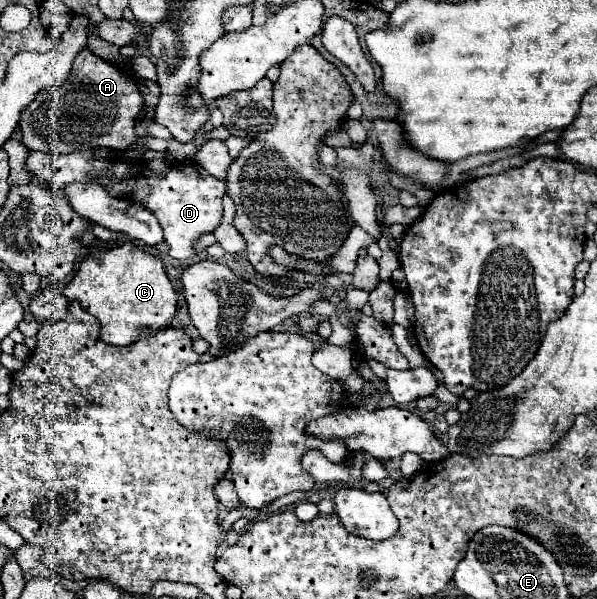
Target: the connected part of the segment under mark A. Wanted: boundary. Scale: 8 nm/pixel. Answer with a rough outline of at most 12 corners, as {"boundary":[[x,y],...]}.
{"boundary":[[85,47],[19,129],[53,155],[137,141],[139,81]]}

